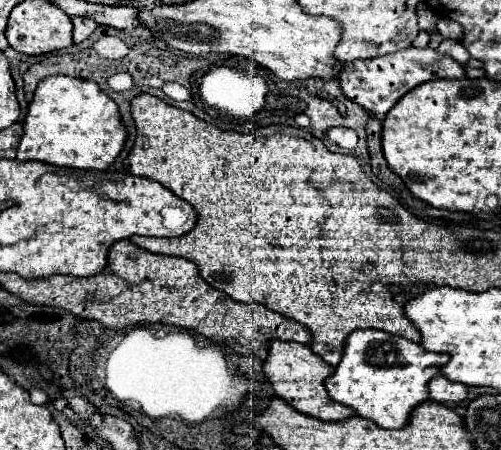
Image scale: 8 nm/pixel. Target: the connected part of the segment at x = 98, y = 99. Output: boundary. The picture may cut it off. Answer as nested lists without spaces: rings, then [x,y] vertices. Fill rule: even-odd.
[[[53,75],[41,81],[23,127],[25,131],[17,147],[19,161],[35,159],[83,171],[107,171],[123,151],[127,139],[127,129],[115,101],[95,81],[65,75]]]

